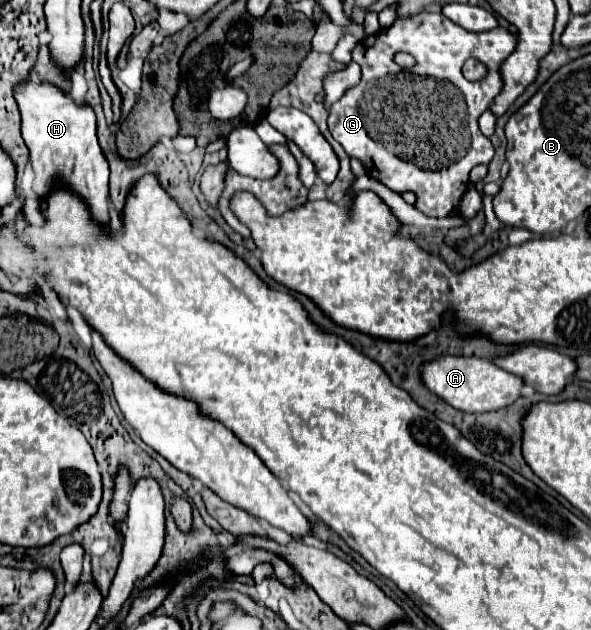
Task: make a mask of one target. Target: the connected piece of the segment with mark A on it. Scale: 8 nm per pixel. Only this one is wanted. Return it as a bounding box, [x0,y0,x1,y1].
[425,356,523,412]

